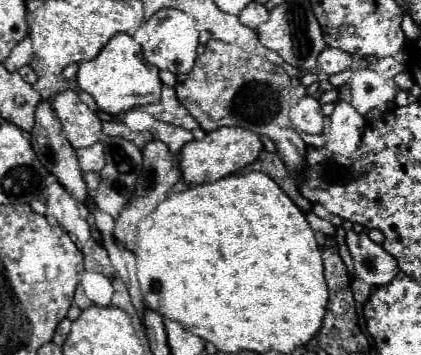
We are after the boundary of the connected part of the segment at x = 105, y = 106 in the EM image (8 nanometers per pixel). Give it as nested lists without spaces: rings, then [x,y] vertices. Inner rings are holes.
[[[115,34],[103,46],[97,58],[89,62],[81,62],[76,82],[81,90],[89,92],[95,98],[99,110],[113,116],[123,114],[137,106],[155,104],[161,98],[161,88],[163,88],[159,80],[159,70],[141,56],[139,44],[127,34]]]

